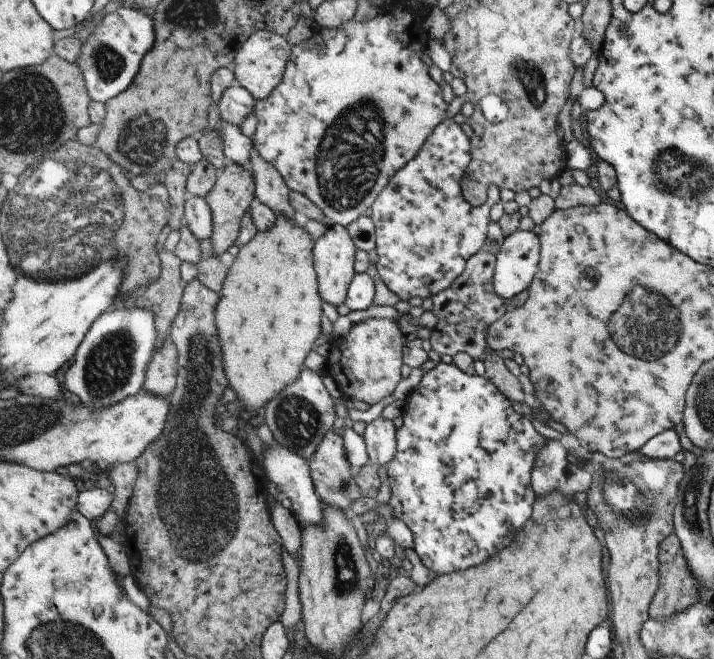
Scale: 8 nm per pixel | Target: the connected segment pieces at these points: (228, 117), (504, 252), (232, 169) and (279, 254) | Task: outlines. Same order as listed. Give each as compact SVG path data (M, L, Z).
M236 83L224 92L216 110L227 122L241 126L254 112L256 103L256 98L243 85Z
M516 230L504 239L504 243L497 254L496 271L493 288L505 301L515 298L523 290L528 290L540 270L541 245L540 235L532 231Z
M227 163L219 174L213 190L206 196L211 205L214 216L214 233L211 240L214 242L214 254L219 257L225 254L231 246L236 244L240 237L242 218L249 212L256 198L256 177L252 169L245 168L237 163Z
M285 213L278 214L276 225L268 231L259 231L257 236L239 248L231 264L220 304L216 308L217 326L221 334L221 346L225 350L225 372L235 388L243 409L259 410L300 377L305 368L305 358L313 350L313 344L321 336L324 298L314 262L316 241L299 226L295 219Z

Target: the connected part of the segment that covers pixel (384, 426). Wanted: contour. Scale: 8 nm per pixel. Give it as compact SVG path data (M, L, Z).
M377 417L367 424L364 438L371 464L387 468L398 451L398 428L388 418Z

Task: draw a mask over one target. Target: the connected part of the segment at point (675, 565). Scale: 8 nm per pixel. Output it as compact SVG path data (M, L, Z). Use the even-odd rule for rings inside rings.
M674 533L667 535L658 546L658 585L648 606L649 618L657 621L667 621L685 607L698 602L698 583L690 575L682 550Z

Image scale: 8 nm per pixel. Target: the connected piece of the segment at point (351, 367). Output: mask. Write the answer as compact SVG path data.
M367 319L352 325L346 337L334 339L339 348L341 364L345 366L345 376L349 384L339 388L343 397L373 406L387 396L391 396L397 384L403 380L403 352L407 346L407 336L401 332L399 324L394 319Z

